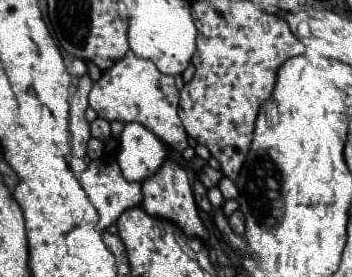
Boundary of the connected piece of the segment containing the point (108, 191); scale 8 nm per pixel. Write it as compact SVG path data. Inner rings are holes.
M101 157L99 167L91 165L79 181L99 211L99 231L113 225L125 209L141 205L141 183L125 181L113 157Z

